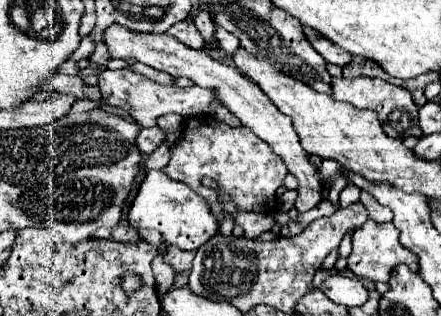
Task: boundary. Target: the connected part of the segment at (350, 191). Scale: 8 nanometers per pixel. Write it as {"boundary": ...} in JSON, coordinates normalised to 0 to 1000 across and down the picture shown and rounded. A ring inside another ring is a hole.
{"boundary":[[[791,579],[791,585],[773,604],[773,617],[769,617],[769,642],[773,642],[773,655],[796,649],[796,642],[810,636],[810,630],[814,630],[814,592],[805,592],[800,579]]]}

